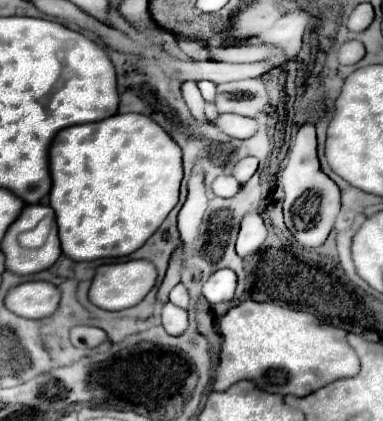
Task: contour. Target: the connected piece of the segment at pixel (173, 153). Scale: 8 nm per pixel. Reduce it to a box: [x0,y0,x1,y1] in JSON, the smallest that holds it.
[50,113,184,261]

